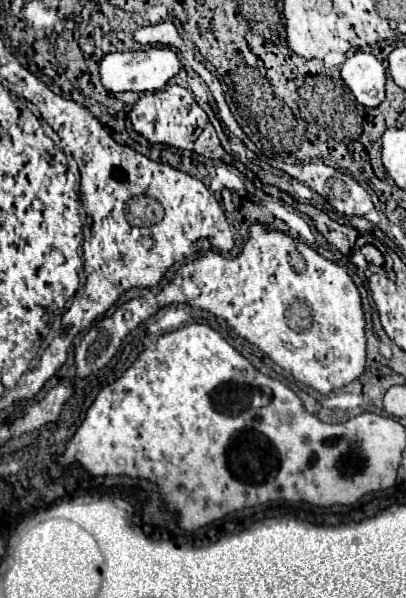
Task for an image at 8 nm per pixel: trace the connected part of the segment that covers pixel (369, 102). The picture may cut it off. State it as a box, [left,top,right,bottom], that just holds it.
[342,53,386,107]

